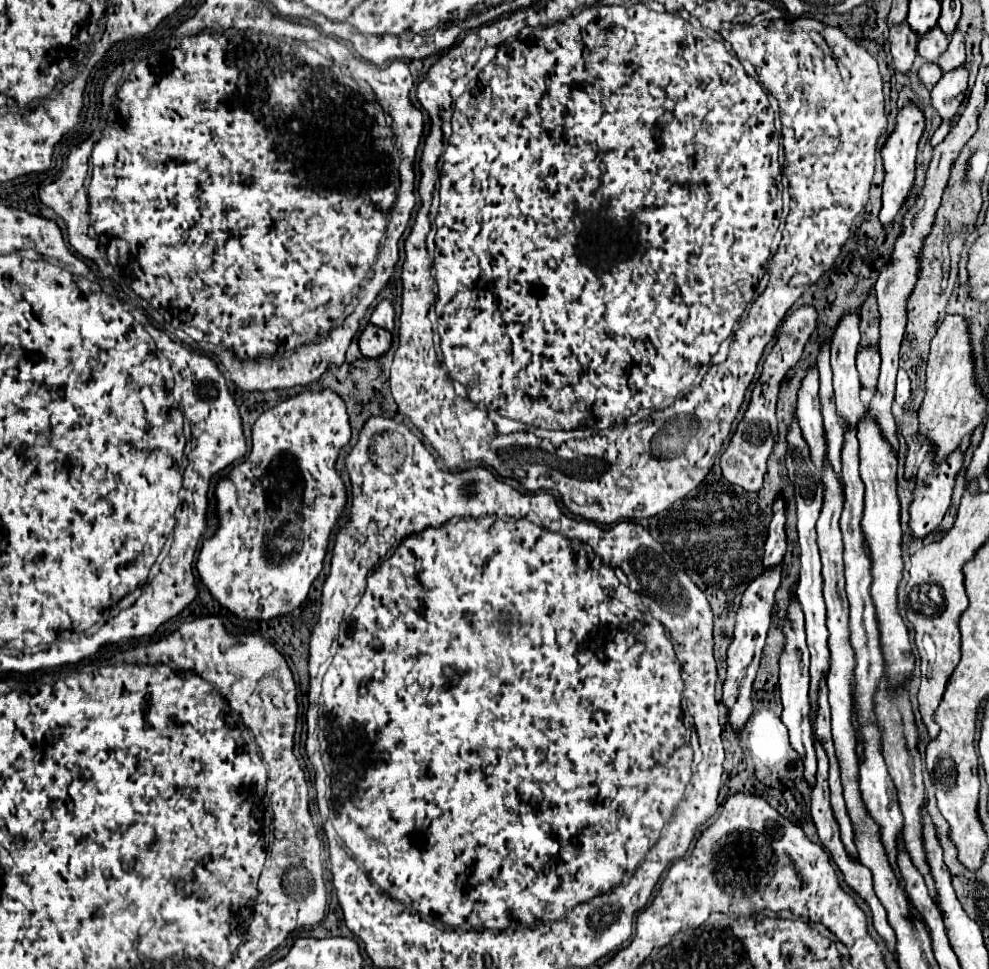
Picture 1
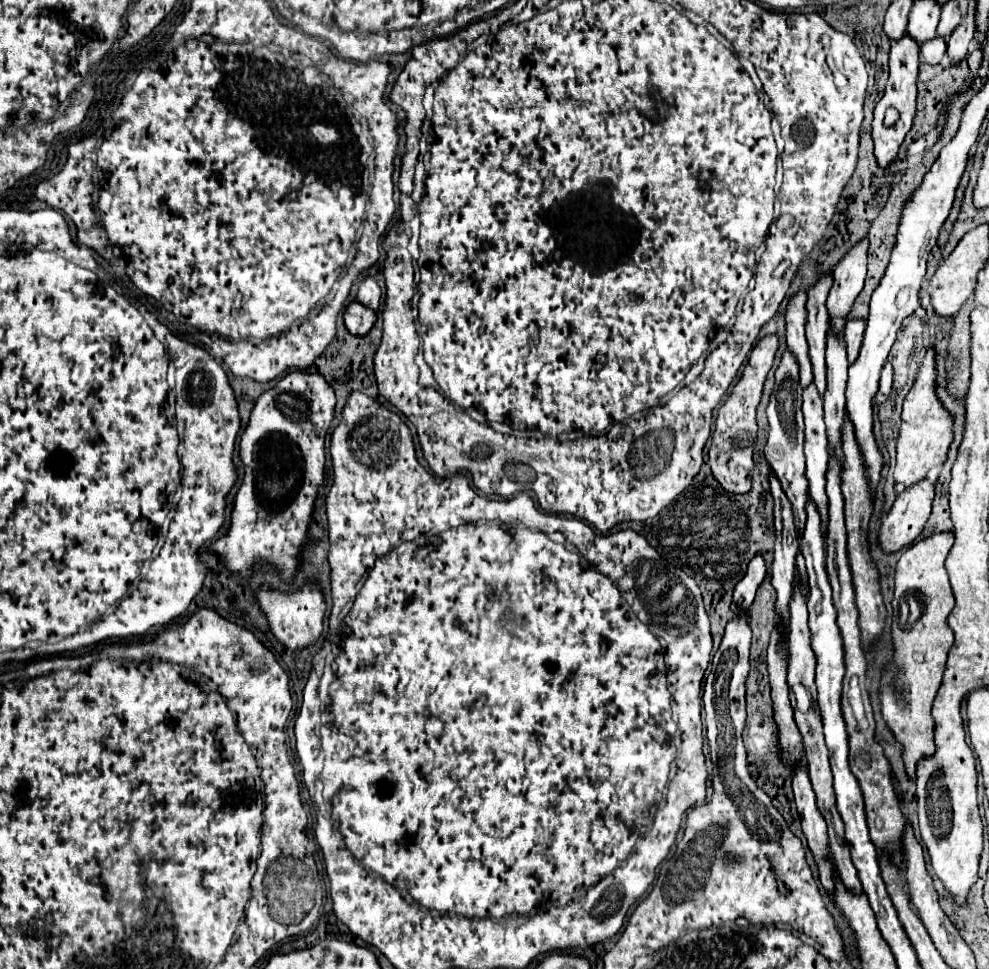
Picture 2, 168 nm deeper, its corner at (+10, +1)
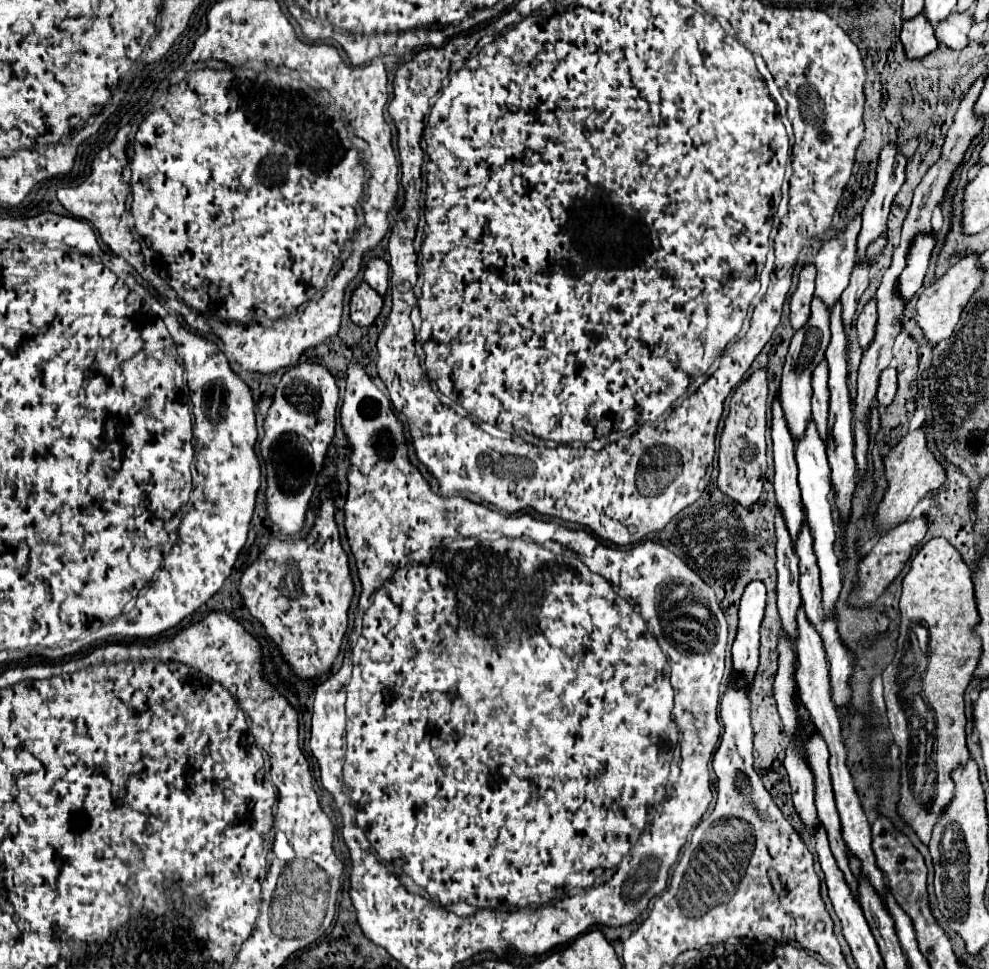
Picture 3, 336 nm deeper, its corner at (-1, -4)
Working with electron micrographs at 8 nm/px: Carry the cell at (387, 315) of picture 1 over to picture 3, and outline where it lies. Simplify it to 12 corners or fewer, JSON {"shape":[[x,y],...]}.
{"shape":[[382,259],[366,265],[364,281],[386,295],[390,267]]}

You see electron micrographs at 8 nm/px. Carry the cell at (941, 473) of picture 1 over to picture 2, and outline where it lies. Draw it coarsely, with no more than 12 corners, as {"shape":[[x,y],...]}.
{"shape":[[935,484],[897,494],[879,528],[879,546],[909,546],[931,514]]}

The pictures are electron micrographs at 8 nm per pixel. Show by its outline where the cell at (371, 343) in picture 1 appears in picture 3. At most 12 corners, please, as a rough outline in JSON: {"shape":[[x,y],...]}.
{"shape":[[362,283],[350,301],[350,319],[370,327],[382,297]]}

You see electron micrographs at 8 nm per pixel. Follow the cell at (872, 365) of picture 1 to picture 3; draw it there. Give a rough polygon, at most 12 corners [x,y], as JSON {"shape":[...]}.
{"shape":[[870,301],[856,321],[858,341],[868,349],[876,337],[876,301]]}

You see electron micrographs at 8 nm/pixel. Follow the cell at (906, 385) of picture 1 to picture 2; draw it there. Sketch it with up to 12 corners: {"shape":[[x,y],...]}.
{"shape":[[891,364],[883,366],[879,390],[875,396],[877,404],[889,398],[893,384]]}

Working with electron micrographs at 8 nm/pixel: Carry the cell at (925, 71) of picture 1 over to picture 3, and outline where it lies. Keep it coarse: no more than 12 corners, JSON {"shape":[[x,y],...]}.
{"shape":[[972,11],[950,13],[936,39],[952,51],[966,47]]}

